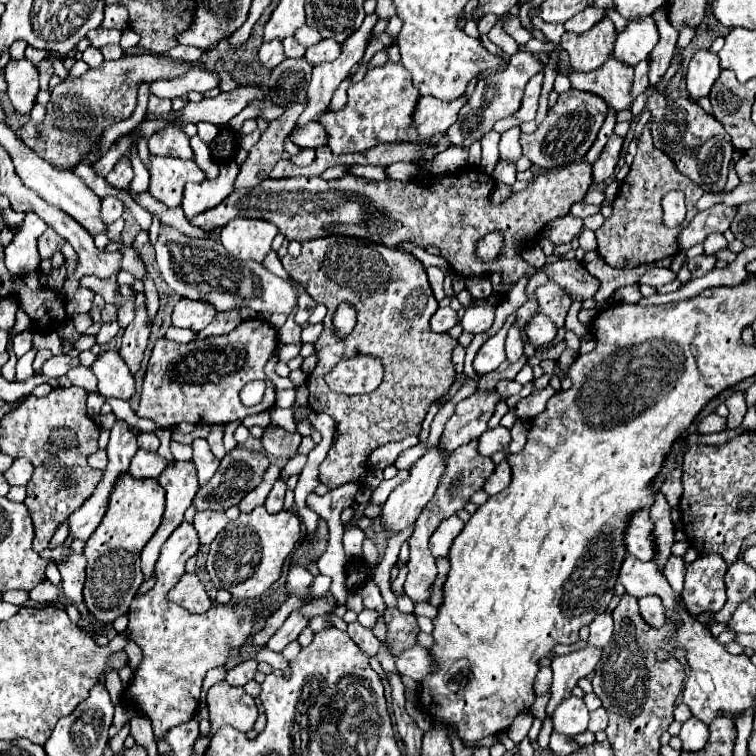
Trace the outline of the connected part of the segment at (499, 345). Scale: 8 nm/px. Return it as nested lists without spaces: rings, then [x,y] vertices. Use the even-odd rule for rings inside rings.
[[[510,315],[507,320],[509,321],[503,323],[503,327],[493,337],[489,337],[483,343],[483,347],[479,349],[479,353],[473,361],[473,369],[477,375],[487,375],[505,361],[505,335],[512,325],[512,320],[515,320],[514,315]]]

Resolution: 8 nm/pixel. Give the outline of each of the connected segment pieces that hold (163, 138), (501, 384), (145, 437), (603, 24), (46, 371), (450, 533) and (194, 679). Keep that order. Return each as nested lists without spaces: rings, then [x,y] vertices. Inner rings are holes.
[[[161,129],[161,133],[153,133],[149,137],[149,151],[161,157],[193,159],[193,149],[183,129]]]
[[[500,380],[497,385],[496,389],[499,391],[503,399],[506,399],[512,395],[518,394],[522,390],[523,386],[516,382],[515,380]]]
[[[141,433],[137,441],[139,441],[139,447],[145,451],[157,451],[159,449],[159,439],[153,433]]]
[[[605,17],[587,33],[577,35],[565,31],[561,37],[561,49],[569,53],[571,67],[575,71],[593,71],[609,59],[615,39],[617,39],[617,31],[611,19]]]
[[[61,355],[61,357],[51,357],[45,365],[43,365],[43,375],[47,377],[61,377],[67,375],[69,369],[77,367],[79,359],[73,359],[69,355]]]
[[[457,515],[445,519],[445,521],[435,529],[435,533],[431,535],[431,541],[429,541],[431,553],[433,553],[435,557],[447,557],[449,547],[451,547],[451,543],[453,543],[453,539],[461,533],[463,525],[465,525],[465,523],[463,523]]]
[[[183,521],[163,543],[159,561],[155,565],[155,587],[147,593],[135,595],[135,599],[131,601],[127,631],[131,639],[141,647],[143,659],[135,669],[129,687],[125,687],[121,695],[121,703],[149,717],[155,739],[165,739],[169,727],[193,719],[199,705],[199,691],[205,673],[213,667],[223,665],[233,647],[245,647],[247,639],[253,635],[253,621],[257,617],[267,617],[273,613],[271,605],[265,605],[261,611],[249,607],[219,605],[213,607],[209,613],[193,615],[187,609],[181,609],[179,605],[171,603],[167,599],[167,593],[177,585],[177,581],[185,573],[185,561],[193,557],[197,551],[197,531],[191,523]]]

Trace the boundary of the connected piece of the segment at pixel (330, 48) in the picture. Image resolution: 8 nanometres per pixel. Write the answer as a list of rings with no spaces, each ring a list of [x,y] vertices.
[[[321,39],[321,43],[317,43],[317,45],[307,49],[305,59],[311,65],[317,65],[317,63],[323,63],[323,61],[333,61],[335,57],[339,57],[339,53],[341,53],[341,45],[337,41]]]

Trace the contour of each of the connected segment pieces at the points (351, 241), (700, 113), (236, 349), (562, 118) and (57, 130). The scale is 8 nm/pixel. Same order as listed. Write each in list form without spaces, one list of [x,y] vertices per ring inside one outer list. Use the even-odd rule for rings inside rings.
[[[329,235],[329,237],[319,237],[301,243],[301,255],[291,257],[285,255],[281,259],[285,271],[301,281],[305,285],[305,291],[317,301],[327,307],[327,315],[323,319],[323,333],[315,341],[315,355],[317,355],[317,367],[309,373],[307,387],[309,387],[309,407],[313,411],[323,411],[331,415],[337,423],[339,437],[333,443],[333,447],[327,453],[327,459],[321,463],[321,483],[327,487],[341,487],[349,481],[365,481],[367,477],[367,455],[389,443],[389,441],[401,441],[407,435],[419,435],[421,423],[427,415],[427,409],[431,407],[433,401],[443,397],[449,387],[453,385],[457,373],[451,361],[451,351],[457,345],[457,341],[445,333],[433,333],[429,329],[429,319],[433,311],[439,307],[437,299],[433,297],[431,285],[427,281],[425,267],[419,259],[413,255],[399,251],[399,249],[389,249],[381,243],[371,243],[365,239],[357,237],[345,237],[345,235]],[[339,303],[351,303],[357,309],[357,325],[353,333],[347,339],[337,339],[333,335],[333,313]],[[359,353],[371,353],[379,355],[381,363],[385,367],[385,379],[383,383],[369,395],[339,395],[329,389],[323,377],[317,377],[317,369],[331,369],[331,361],[341,361],[349,359]]]
[[[655,93],[647,99],[647,109],[651,111],[653,145],[669,155],[677,169],[693,179],[693,183],[711,193],[721,191],[727,183],[727,169],[733,155],[733,145],[723,125],[713,119],[713,115],[707,115],[699,105],[691,103],[685,95],[663,99],[663,95]]]
[[[249,319],[249,321],[243,321],[235,331],[231,331],[227,335],[209,337],[203,341],[191,341],[185,345],[173,343],[173,341],[161,337],[161,339],[157,339],[157,343],[151,351],[151,359],[149,359],[145,381],[143,381],[141,403],[139,403],[139,409],[135,413],[139,417],[151,419],[159,427],[175,427],[183,421],[193,423],[193,425],[213,425],[213,423],[225,425],[225,423],[231,423],[237,419],[243,421],[251,413],[267,411],[275,405],[275,385],[267,379],[263,367],[273,357],[275,347],[277,347],[277,331],[273,331],[273,327],[263,319]],[[253,379],[265,381],[267,391],[265,391],[265,397],[259,405],[245,407],[239,399],[239,391]]]
[[[569,89],[559,95],[557,103],[549,109],[547,117],[539,123],[537,131],[531,135],[521,135],[521,147],[523,155],[537,165],[539,169],[555,169],[561,165],[569,165],[573,161],[581,161],[587,151],[591,149],[605,117],[607,117],[607,105],[601,101],[601,97],[577,89]]]
[[[123,55],[117,61],[103,61],[101,67],[89,69],[79,79],[61,81],[51,91],[51,99],[45,107],[47,109],[45,119],[41,123],[27,121],[21,127],[21,141],[29,145],[29,149],[45,157],[45,161],[49,161],[55,169],[69,171],[77,163],[81,163],[81,153],[89,153],[93,141],[99,139],[103,129],[133,115],[137,107],[137,85],[141,81],[151,83],[157,79],[173,79],[187,73],[189,69],[193,69],[191,63],[153,57],[153,55],[141,55],[141,57]]]

